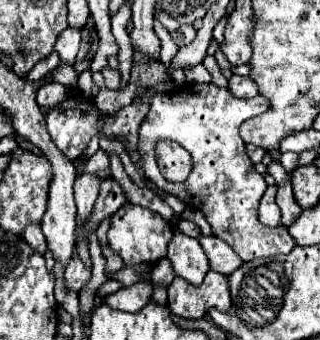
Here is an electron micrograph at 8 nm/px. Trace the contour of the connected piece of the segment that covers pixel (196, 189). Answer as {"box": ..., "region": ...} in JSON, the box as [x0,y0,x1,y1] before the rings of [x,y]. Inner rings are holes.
{"box":[137,83,297,261],"region":[[[185,83],[175,91],[151,95],[149,113],[139,127],[137,151],[141,155],[145,177],[159,183],[163,191],[179,197],[183,203],[203,211],[213,233],[219,239],[225,239],[243,261],[289,255],[297,245],[287,233],[287,227],[271,229],[259,223],[259,199],[263,197],[267,183],[263,175],[253,169],[245,143],[239,137],[239,125],[249,117],[265,113],[267,109],[269,99],[263,95],[253,99],[237,99],[227,89],[213,83]],[[157,139],[185,139],[185,149],[193,157],[193,171],[187,181],[175,185],[159,173],[153,157]]]}

